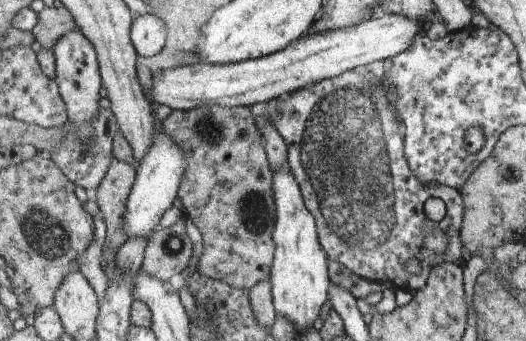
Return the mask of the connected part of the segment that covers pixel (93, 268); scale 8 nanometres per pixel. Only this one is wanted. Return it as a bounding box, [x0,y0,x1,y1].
[76,216,109,302]

